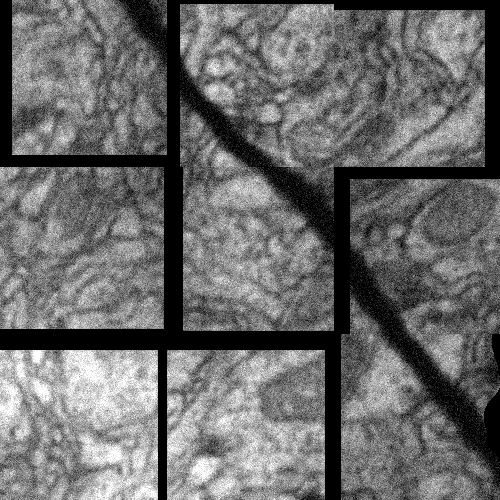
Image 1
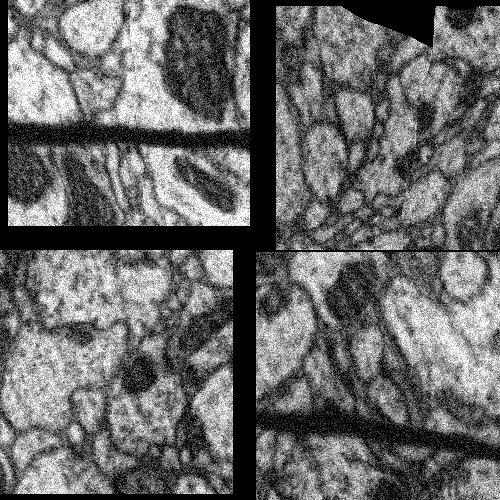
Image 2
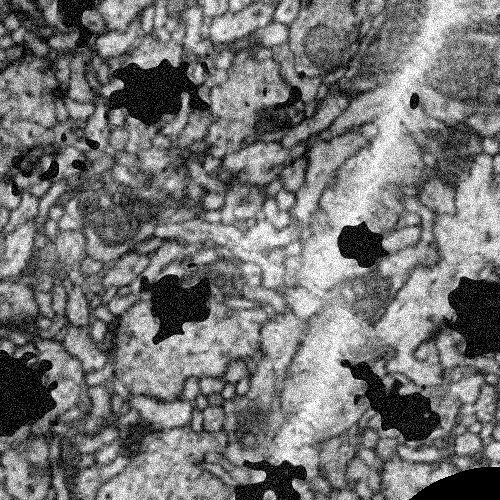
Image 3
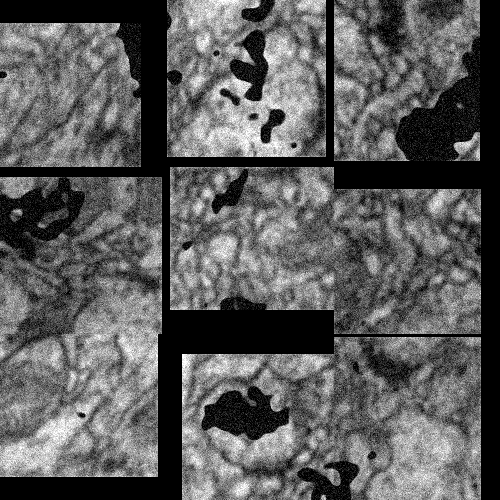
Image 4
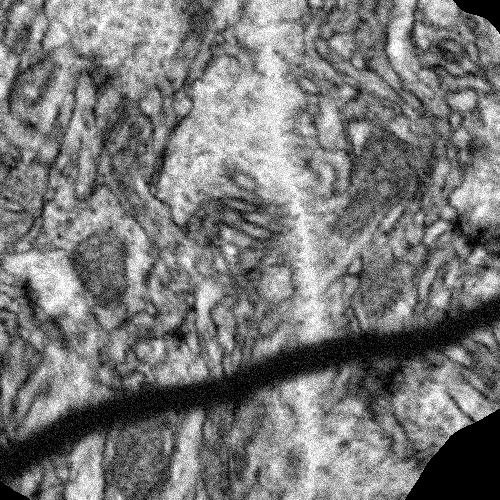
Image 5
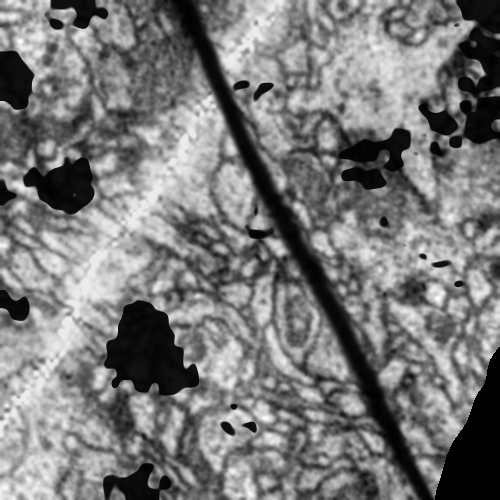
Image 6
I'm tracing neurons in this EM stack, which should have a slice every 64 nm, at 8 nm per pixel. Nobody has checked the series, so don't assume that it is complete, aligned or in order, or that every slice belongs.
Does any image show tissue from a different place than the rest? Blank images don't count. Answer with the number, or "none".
2

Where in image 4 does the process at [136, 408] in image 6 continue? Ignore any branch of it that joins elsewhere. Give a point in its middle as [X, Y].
[431, 240]

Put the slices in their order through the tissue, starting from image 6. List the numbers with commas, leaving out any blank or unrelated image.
6, 1, 3, 5, 4

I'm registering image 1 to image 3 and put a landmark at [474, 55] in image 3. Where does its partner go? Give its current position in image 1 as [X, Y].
[481, 202]

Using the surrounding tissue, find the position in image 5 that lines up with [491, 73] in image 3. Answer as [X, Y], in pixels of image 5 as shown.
[118, 475]

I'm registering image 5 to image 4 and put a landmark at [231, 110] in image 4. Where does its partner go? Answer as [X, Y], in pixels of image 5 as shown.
[205, 139]

